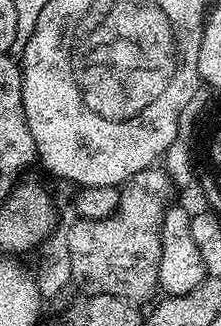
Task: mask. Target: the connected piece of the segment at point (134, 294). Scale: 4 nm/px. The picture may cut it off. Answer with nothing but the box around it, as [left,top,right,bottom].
[67,166,171,305]

